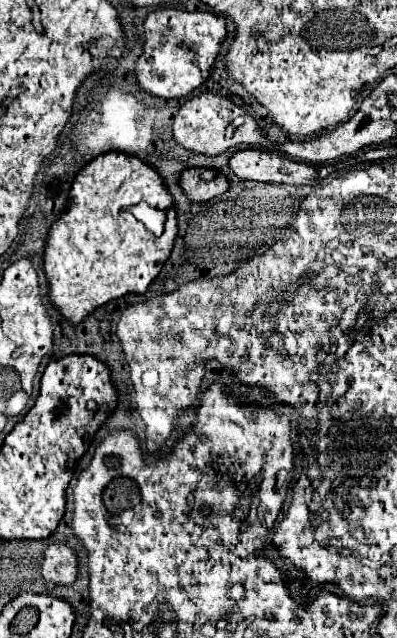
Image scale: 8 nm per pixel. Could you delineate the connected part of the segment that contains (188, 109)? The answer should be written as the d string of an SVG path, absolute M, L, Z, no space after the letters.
M204 92L180 106L180 112L174 120L174 140L186 150L206 156L216 156L226 152L236 144L264 144L264 136L258 128L258 122L246 114L242 108L234 106L228 98Z

